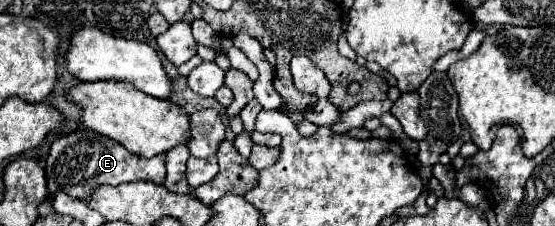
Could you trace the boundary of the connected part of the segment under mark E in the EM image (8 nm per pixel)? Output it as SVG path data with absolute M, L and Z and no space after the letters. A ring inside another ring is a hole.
M77 130L67 136L57 138L51 144L49 158L47 158L47 188L49 194L55 194L59 190L67 192L73 198L89 200L93 190L103 184L119 186L123 182L137 182L137 180L149 180L155 184L165 182L165 156L153 156L143 158L137 154L127 152L119 142L91 132L91 130Z

